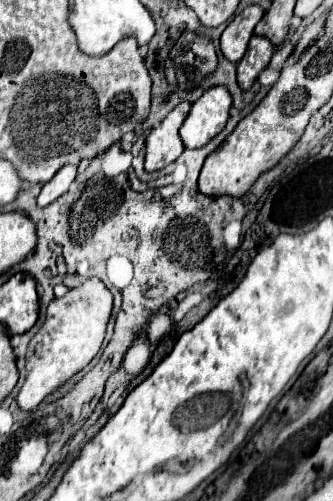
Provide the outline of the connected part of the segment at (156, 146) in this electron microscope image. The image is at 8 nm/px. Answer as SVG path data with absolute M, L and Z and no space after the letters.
M178 103L168 115L166 119L150 131L150 135L146 137L146 171L158 171L166 165L170 165L172 161L176 161L182 151L184 145L178 137L178 129L184 123L186 115L190 111L190 103Z

